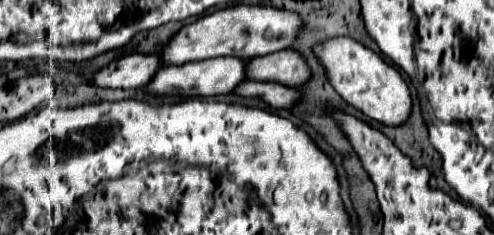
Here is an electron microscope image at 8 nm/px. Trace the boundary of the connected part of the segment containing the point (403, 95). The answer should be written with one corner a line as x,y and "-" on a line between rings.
336,37
322,45
316,45
314,51
326,67
332,87
340,93
340,97
346,103
362,111
366,117
388,127
404,125
410,119
412,95
406,81
392,65
384,63
382,57
376,55
372,49
366,49
350,37

